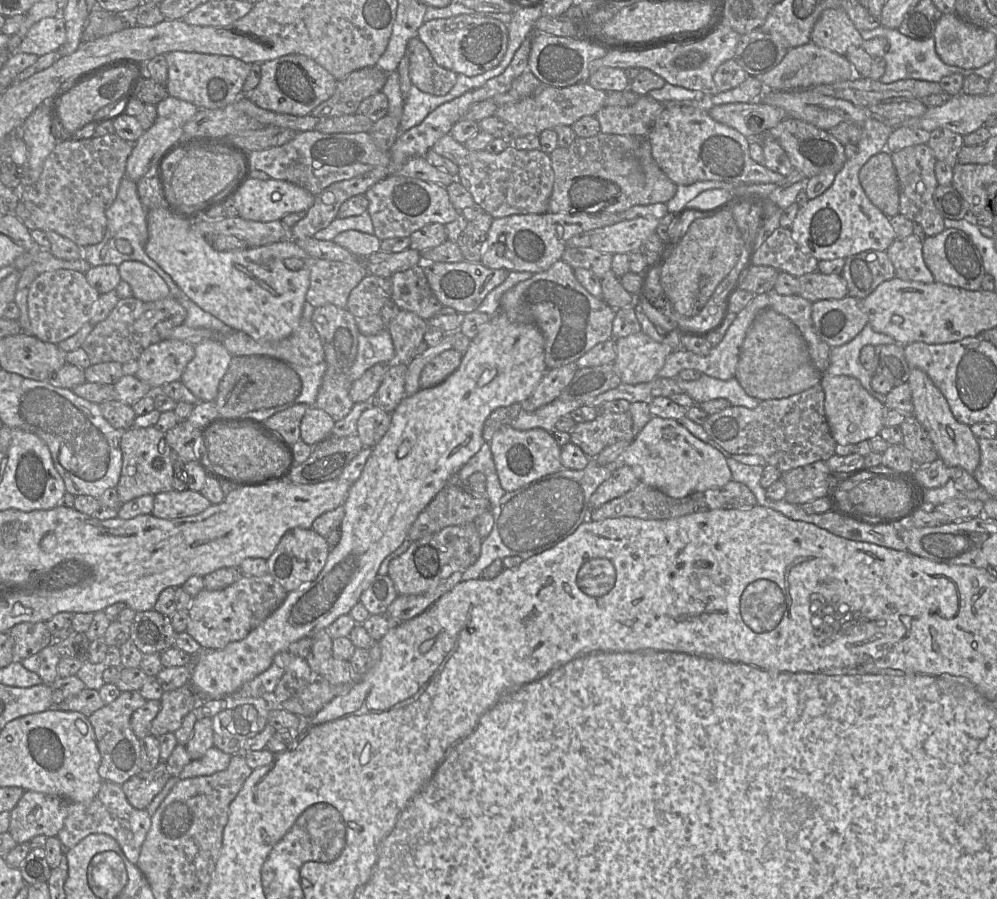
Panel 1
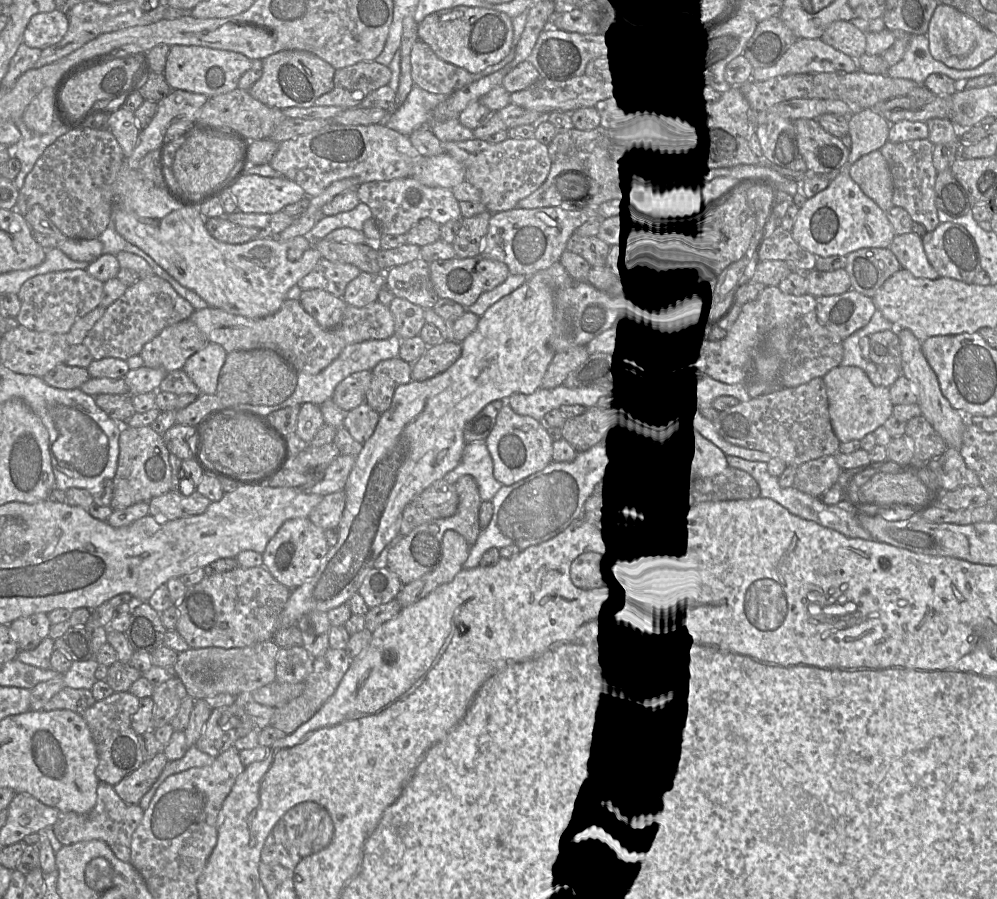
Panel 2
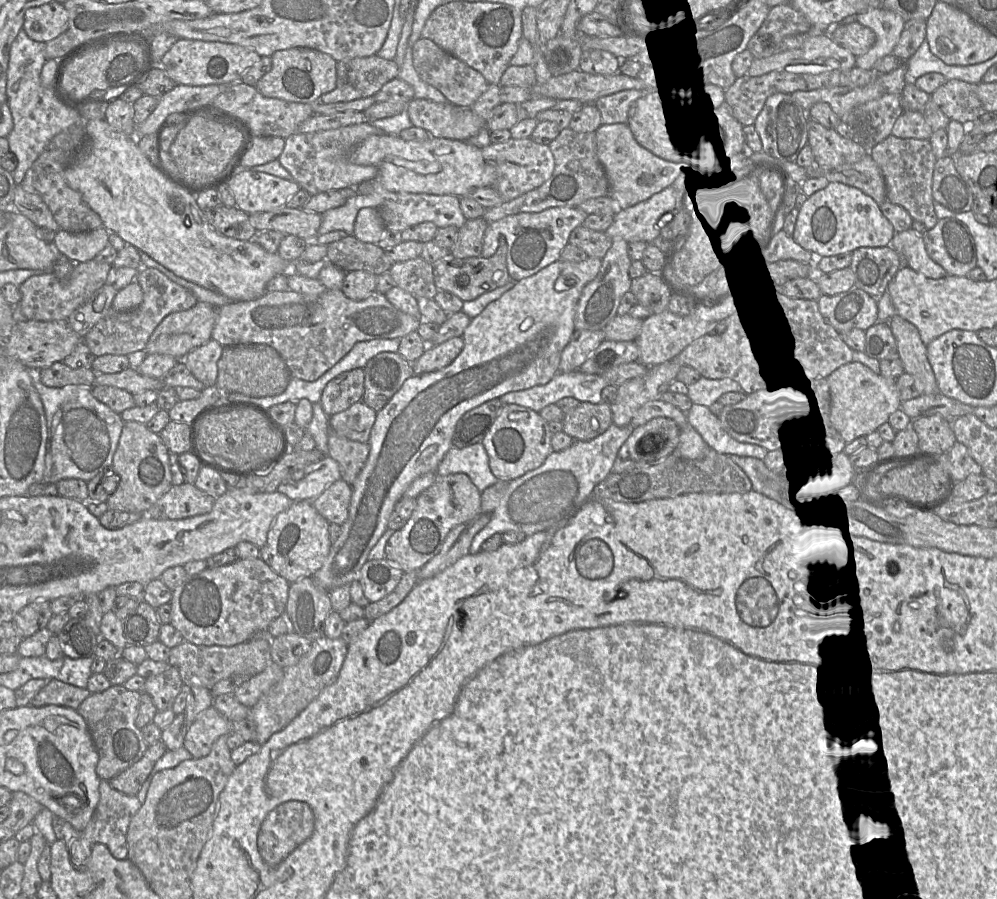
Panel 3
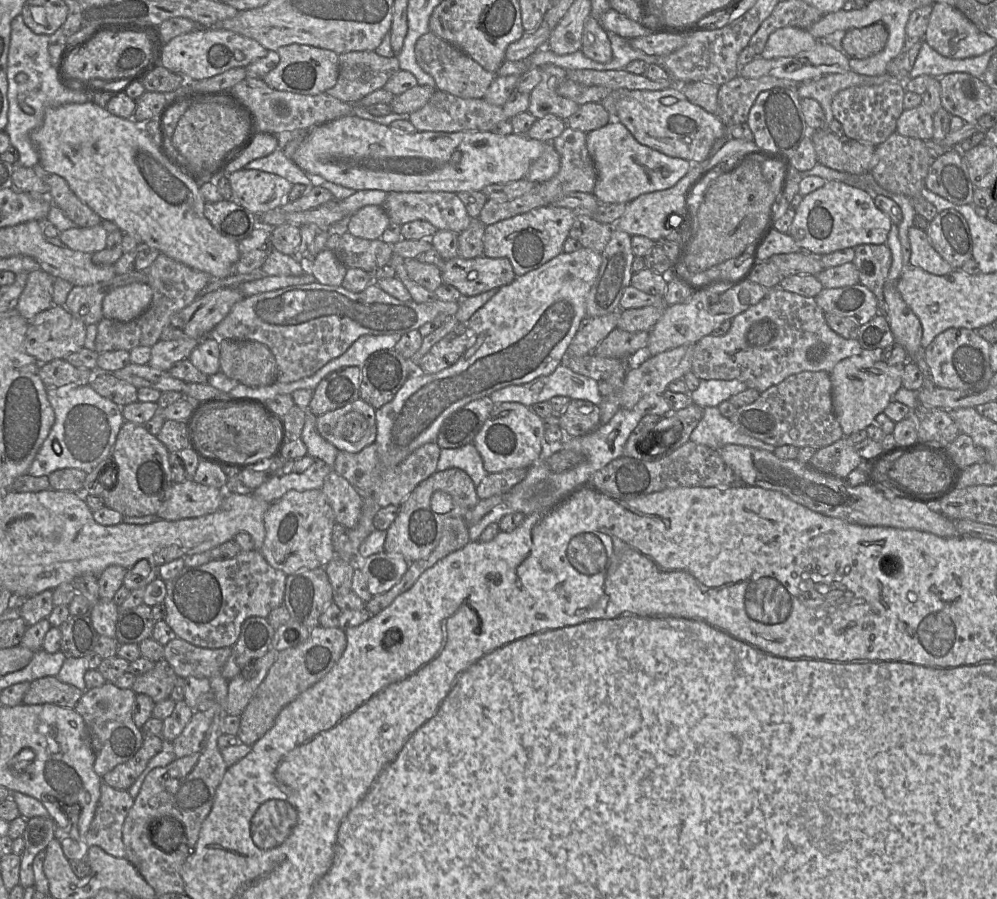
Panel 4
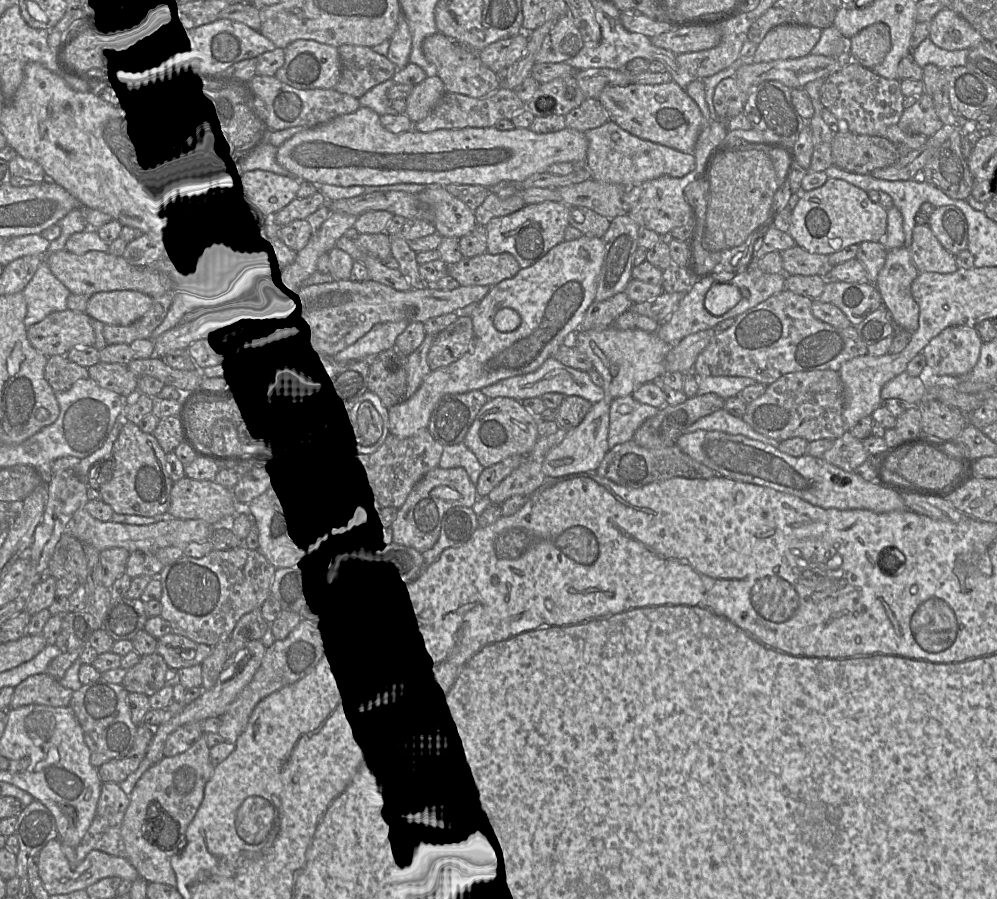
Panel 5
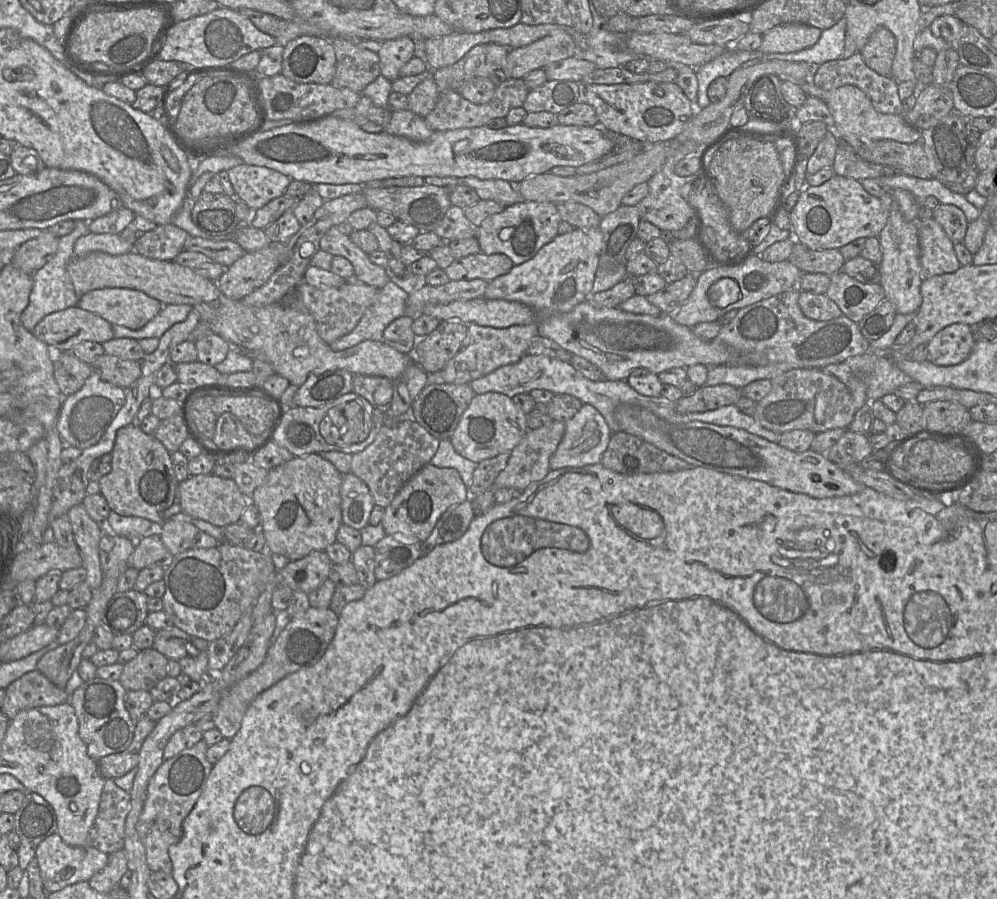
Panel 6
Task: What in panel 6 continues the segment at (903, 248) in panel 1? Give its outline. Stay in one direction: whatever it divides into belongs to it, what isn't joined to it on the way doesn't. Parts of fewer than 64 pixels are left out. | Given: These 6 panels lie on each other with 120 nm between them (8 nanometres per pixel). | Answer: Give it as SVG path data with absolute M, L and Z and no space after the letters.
M933 218L917 221L917 227L922 281L955 272L962 266L956 257L953 242L937 221Z

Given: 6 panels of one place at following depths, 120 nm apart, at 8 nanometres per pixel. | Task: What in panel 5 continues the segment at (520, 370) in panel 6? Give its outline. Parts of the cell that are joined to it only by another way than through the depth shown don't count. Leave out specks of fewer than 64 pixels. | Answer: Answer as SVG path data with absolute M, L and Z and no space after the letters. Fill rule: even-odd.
M552 357L547 359L534 372L500 380L482 388L481 392L488 399L507 397L518 401L534 397L538 398L551 392L560 393L565 396L579 396L590 401L592 404L601 401L604 397L603 388L595 385L587 372L566 366ZM631 395L613 400L607 439L609 448L631 440L641 424L657 413L655 407L640 403Z

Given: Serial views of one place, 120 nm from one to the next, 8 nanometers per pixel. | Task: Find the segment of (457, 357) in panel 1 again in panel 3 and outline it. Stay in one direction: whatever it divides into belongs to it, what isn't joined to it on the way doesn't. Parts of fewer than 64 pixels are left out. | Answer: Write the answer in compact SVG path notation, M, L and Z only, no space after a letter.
M454 337L437 346L427 346L425 352L413 362L416 375L434 372L450 365L464 348L463 337Z

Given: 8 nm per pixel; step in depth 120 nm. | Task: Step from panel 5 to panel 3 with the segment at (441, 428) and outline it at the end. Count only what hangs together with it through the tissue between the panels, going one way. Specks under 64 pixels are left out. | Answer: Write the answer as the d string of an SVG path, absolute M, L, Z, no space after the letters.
M496 398L466 412L457 421L452 436L452 447L462 449L481 443L502 407L503 403Z

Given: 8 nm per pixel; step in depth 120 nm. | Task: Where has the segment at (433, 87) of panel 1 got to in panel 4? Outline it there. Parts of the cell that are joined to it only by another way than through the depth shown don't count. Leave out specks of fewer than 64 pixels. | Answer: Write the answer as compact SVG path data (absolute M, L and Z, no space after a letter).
M427 32L417 40L414 53L421 69L434 79L437 90L459 98L484 98L495 78L495 73L485 70L466 53L432 32Z

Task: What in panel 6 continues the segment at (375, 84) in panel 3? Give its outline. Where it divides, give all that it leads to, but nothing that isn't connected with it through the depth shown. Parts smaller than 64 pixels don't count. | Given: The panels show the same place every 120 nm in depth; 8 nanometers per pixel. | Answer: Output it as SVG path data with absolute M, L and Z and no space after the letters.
M348 38L328 39L336 55L336 72L331 84L361 93L366 86L380 76L380 61L377 53L361 47Z

